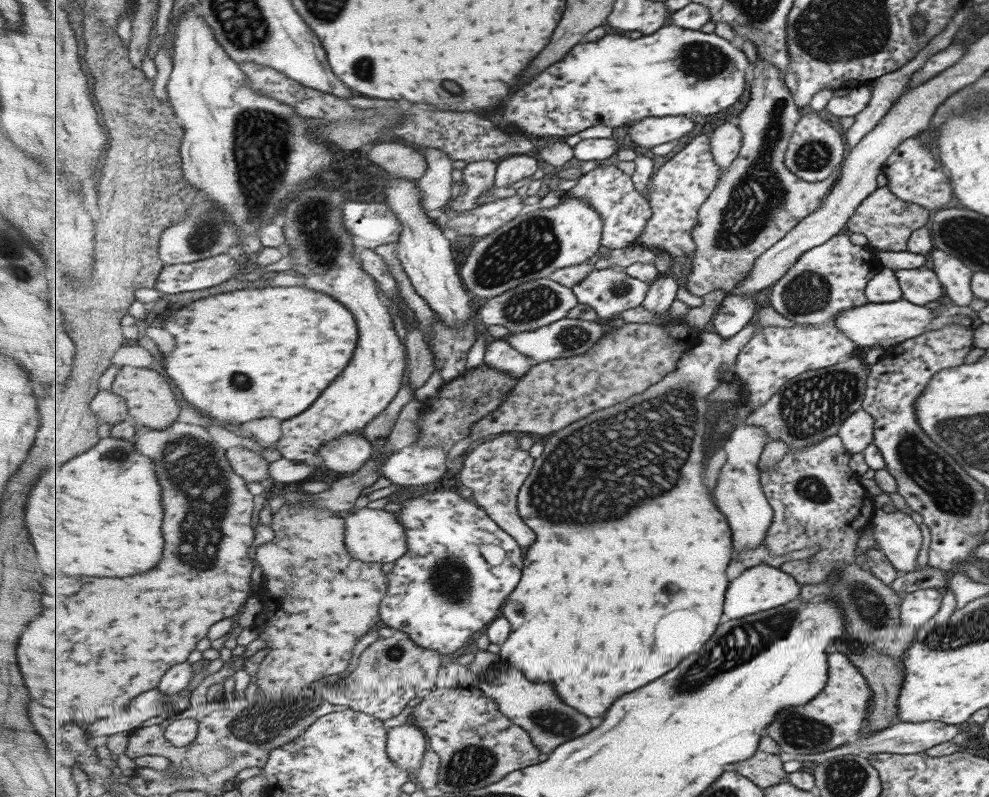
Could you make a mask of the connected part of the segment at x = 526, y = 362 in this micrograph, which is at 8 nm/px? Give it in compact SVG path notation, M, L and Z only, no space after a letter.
M497 339L485 348L484 362L490 367L511 373L515 378L524 377L530 370L531 358L503 339Z

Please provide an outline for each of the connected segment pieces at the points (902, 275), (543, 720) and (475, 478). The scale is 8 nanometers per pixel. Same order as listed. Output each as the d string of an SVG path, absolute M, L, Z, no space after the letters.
M925 266L910 270L895 270L901 299L913 305L925 305L929 302L944 299L944 290L937 281L933 271Z
M500 659L484 673L485 681L476 681L478 687L497 701L500 711L505 716L512 719L514 723L524 727L530 735L533 742L536 743L537 749L545 754L551 754L557 746L579 738L587 732L593 730L591 718L575 710L573 706L565 704L557 694L553 684L536 683L529 680L525 673L508 664L505 660Z
M506 433L477 445L466 456L460 472L460 480L472 491L473 500L477 501L477 504L502 529L507 530L510 535L513 535L513 538L517 538L517 542L521 542L521 546L525 546L525 548L529 548L537 540L537 534L523 522L518 497L521 487L534 469L534 462L535 458L521 448L520 439Z

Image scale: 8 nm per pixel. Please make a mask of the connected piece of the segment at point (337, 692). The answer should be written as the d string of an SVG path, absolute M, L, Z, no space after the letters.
M385 626L378 630L378 637L379 640L370 644L360 655L358 667L344 682L332 685L332 690L324 699L335 705L364 711L384 721L401 714L413 698L437 688L443 660L438 650L419 646L405 631Z

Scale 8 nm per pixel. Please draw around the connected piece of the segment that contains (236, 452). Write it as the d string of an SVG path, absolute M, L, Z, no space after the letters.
M243 446L230 447L226 451L232 467L247 482L261 482L270 476L270 464L261 453L253 452Z

